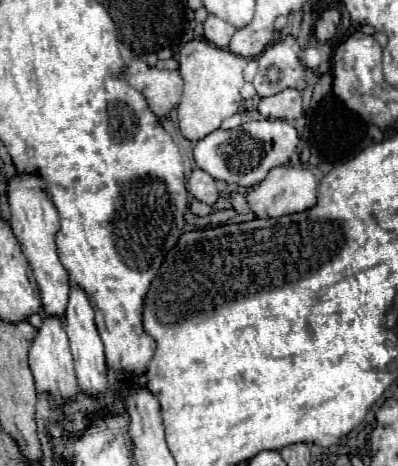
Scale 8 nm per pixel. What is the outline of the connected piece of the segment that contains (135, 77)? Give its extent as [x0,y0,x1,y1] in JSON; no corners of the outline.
[122,58,182,116]

